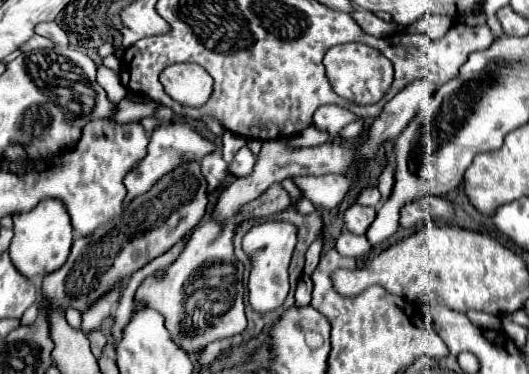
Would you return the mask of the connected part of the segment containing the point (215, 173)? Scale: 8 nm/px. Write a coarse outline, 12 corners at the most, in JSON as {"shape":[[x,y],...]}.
{"shape":[[221,151],[203,157],[201,171],[209,191],[225,179]]}

